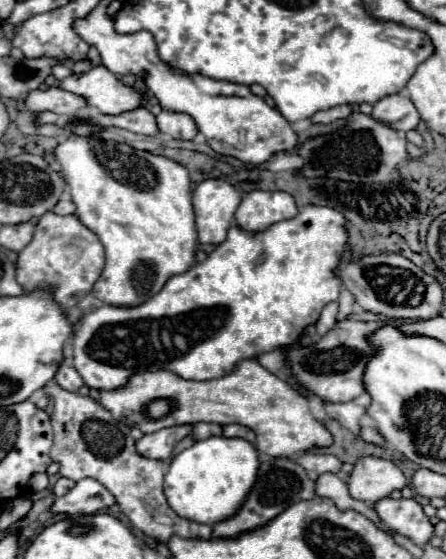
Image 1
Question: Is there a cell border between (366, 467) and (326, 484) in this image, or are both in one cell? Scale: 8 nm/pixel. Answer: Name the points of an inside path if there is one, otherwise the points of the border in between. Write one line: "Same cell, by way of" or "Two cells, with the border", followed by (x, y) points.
Two cells, with the border (347, 480), (349, 494), (351, 494), (353, 498), (356, 498), (357, 500), (366, 502), (368, 503), (368, 505), (373, 506)

